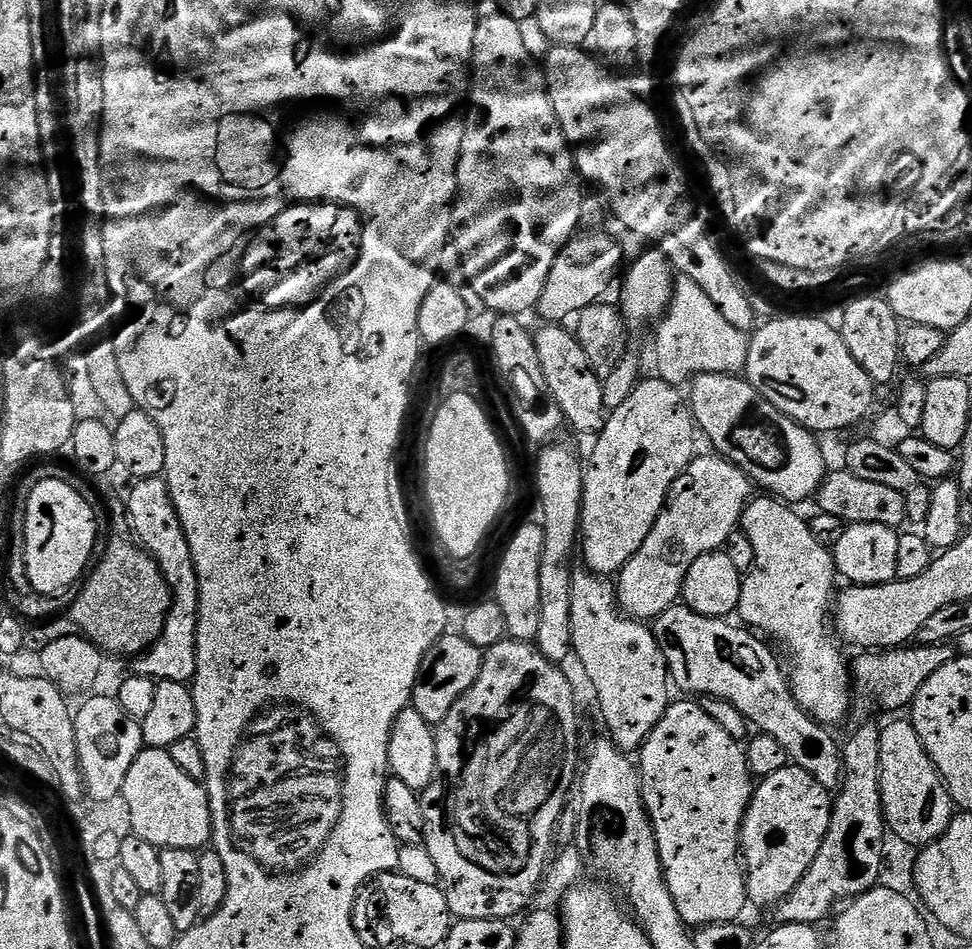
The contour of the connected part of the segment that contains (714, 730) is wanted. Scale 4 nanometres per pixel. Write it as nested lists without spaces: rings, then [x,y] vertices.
[[[680,698],[677,702],[669,703],[666,714],[654,726],[654,730],[648,735],[648,741],[638,752],[638,771],[640,773],[640,793],[644,799],[644,808],[652,819],[654,838],[658,846],[660,864],[664,868],[664,880],[670,890],[670,898],[674,898],[674,906],[678,906],[678,914],[682,916],[682,922],[689,926],[703,926],[706,924],[730,924],[741,919],[740,911],[744,904],[749,903],[746,872],[742,867],[742,853],[740,851],[740,828],[744,824],[744,815],[748,813],[748,804],[752,800],[754,791],[754,777],[748,768],[748,758],[741,741],[735,740],[730,733],[722,730],[706,710],[702,710],[699,703],[688,698]]]

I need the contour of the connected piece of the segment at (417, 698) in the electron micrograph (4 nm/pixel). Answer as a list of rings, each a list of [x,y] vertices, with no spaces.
[[[445,634],[438,643],[426,654],[426,658],[420,664],[420,678],[412,691],[412,703],[410,705],[430,725],[437,725],[450,714],[454,702],[478,682],[478,674],[482,670],[484,652],[474,642],[470,642],[462,634]]]

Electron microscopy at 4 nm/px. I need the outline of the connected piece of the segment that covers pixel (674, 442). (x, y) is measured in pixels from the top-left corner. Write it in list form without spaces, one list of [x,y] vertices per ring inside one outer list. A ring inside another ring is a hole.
[[[659,378],[641,379],[636,389],[622,402],[622,406],[611,409],[604,429],[595,437],[592,457],[584,468],[584,501],[580,511],[580,536],[582,552],[588,559],[591,571],[611,577],[619,573],[625,562],[646,542],[646,534],[654,526],[658,514],[668,501],[672,483],[686,470],[686,466],[697,455],[696,436],[698,428],[692,418],[692,409],[680,397],[681,389],[667,384]]]

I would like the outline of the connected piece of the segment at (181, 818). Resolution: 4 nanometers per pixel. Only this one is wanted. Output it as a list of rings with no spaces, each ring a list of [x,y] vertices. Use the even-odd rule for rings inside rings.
[[[147,747],[140,752],[138,758],[134,760],[134,765],[130,766],[129,773],[126,774],[121,797],[128,808],[133,835],[150,842],[158,849],[200,850],[207,845],[204,844],[207,840],[209,843],[213,839],[214,825],[208,805],[207,787],[201,781],[190,778],[190,774],[178,770],[174,758],[170,758],[170,754],[165,749]]]

